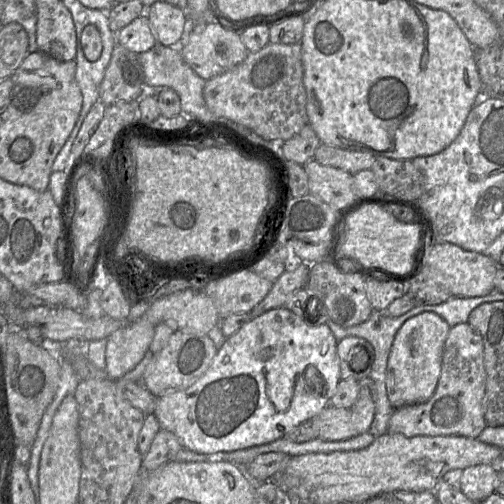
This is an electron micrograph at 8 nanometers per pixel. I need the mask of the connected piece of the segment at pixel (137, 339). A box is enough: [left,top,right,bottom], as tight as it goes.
[105,319,154,379]

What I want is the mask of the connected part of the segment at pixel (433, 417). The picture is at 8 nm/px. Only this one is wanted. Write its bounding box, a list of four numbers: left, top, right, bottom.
[389,322,487,438]

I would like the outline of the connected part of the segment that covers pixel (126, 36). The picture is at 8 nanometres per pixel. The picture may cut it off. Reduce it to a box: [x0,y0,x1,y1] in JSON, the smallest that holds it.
[116,13,156,54]

